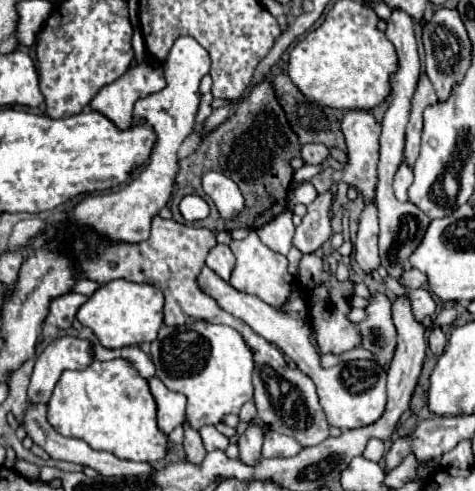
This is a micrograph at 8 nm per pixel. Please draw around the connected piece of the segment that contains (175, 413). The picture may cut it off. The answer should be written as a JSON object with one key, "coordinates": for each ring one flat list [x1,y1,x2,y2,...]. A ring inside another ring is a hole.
{"coordinates":[[157,377,147,379,153,399,157,403,157,423,163,433,171,433,177,425,185,421,185,405,187,397,175,391,169,391]]}

